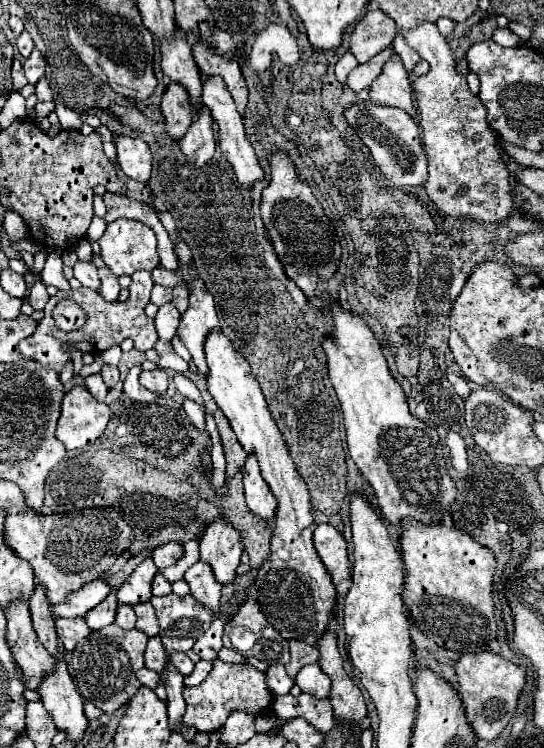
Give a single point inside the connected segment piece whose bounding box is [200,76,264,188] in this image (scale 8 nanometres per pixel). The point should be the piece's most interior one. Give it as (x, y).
(235, 146)

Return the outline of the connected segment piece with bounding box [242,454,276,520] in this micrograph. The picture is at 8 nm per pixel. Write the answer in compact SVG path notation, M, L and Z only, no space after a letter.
M248 454L242 470L244 470L244 494L248 508L262 520L270 520L276 512L276 498L272 490L268 490L268 484L264 482L260 468L256 466L256 458L252 454Z

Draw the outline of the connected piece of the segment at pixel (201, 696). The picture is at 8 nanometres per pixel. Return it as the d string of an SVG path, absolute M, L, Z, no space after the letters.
M214 660L214 668L208 678L192 688L182 690L186 700L184 724L194 726L200 732L220 730L232 710L244 710L254 716L264 712L272 712L272 694L266 688L266 674L256 670L250 664L226 664L222 660Z

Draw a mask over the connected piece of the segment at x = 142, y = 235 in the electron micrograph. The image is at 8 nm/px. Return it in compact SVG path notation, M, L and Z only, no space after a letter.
M116 220L108 224L98 244L102 248L102 260L116 276L130 276L136 270L152 270L158 266L156 234L142 222Z

